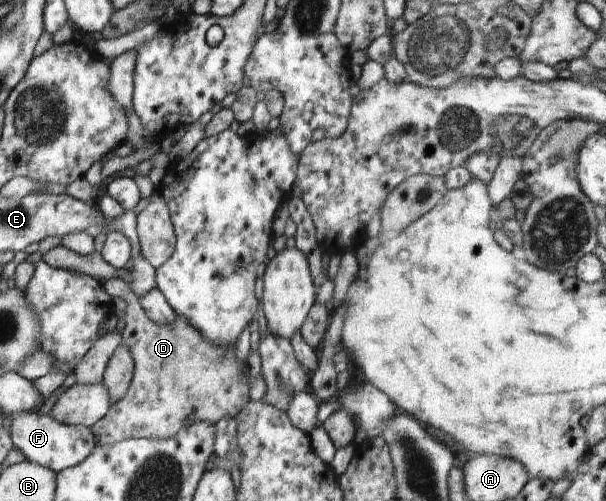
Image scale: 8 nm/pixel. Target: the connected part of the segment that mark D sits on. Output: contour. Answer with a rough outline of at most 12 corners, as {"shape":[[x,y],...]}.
{"shape":[[119,277],[134,372],[90,428],[98,445],[235,418],[250,400],[236,346],[182,315],[152,322]]}

